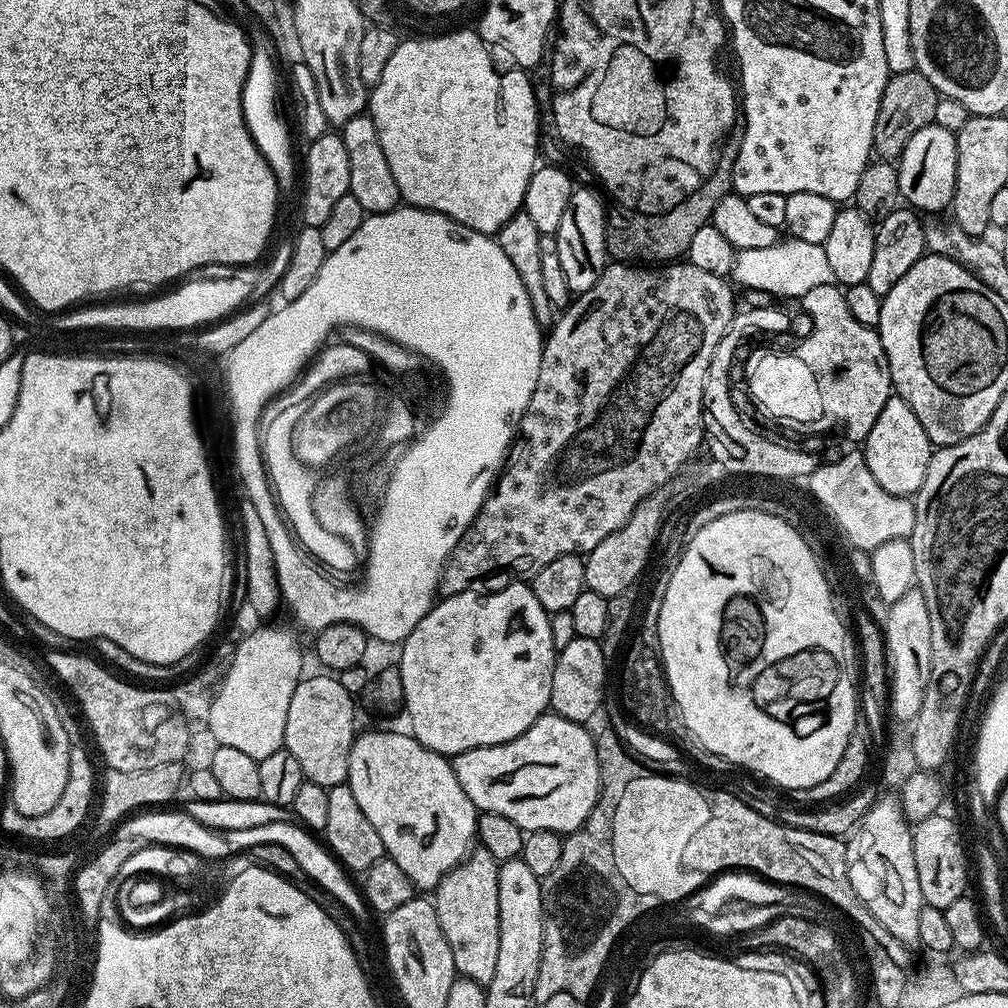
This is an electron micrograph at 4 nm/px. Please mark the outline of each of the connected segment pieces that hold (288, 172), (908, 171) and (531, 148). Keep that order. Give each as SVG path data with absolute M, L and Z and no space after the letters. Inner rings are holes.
M257 47L252 53L252 65L248 67L248 77L244 83L244 117L248 133L254 138L258 150L266 158L270 170L276 175L279 187L297 187L298 160L292 157L292 140L288 128L276 109L276 68L272 56L264 48ZM296 176L296 180L295 180Z
M935 122L927 124L906 142L896 172L901 197L917 213L940 214L943 208L945 211L951 205L956 189L956 133L942 130Z
M475 31L452 32L449 36L428 36L425 40L401 39L390 62L386 62L386 70L382 70L382 78L371 89L370 115L374 126L378 126L378 142L382 142L382 154L386 154L386 162L390 162L390 174L394 174L394 182L398 182L400 199L405 205L441 212L462 226L470 226L470 230L495 234L524 207L526 186L530 186L532 172L538 166L536 139L540 136L540 124L536 121L536 96L532 93L531 82L528 81L529 73L512 70L516 72L504 72L500 76L499 70L492 65L491 54L487 51L491 52Z

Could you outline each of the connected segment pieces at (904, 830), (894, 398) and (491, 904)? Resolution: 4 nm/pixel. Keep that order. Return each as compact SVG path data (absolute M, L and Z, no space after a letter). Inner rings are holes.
M895 795L877 799L872 809L860 819L847 837L846 870L854 894L898 942L909 946L918 941L918 921L925 903L922 886L918 886L918 866L914 866L913 825L904 817L904 811Z
M891 395L882 406L882 414L878 414L878 422L870 426L870 434L862 442L862 451L866 466L870 466L870 474L874 474L878 486L882 490L890 490L890 494L915 497L926 478L926 466L930 466L930 458L934 445L922 430L922 422L910 406L898 395Z
M476 846L461 860L458 866L449 870L434 890L434 903L438 914L438 926L450 942L450 954L454 954L454 966L463 979L488 985L494 978L498 962L498 874L500 864L492 857L490 850Z

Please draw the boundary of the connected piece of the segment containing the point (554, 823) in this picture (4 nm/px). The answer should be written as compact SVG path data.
M555 714L540 716L510 742L466 750L451 757L450 763L458 782L462 782L462 790L466 790L466 798L470 798L480 812L506 814L506 818L523 828L525 833L534 830L579 833L600 796L600 763L592 733L581 721L567 720Z

